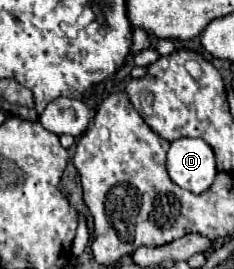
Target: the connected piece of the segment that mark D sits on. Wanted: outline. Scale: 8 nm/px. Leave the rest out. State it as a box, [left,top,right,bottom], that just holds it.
[166,138,218,194]

